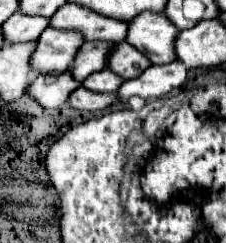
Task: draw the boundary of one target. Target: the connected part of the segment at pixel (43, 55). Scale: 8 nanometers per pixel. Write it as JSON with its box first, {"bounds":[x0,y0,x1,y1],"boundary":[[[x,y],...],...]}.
{"bounds":[31,27,83,75],"boundary":[[[47,27],[37,39],[31,67],[35,75],[47,75],[49,71],[67,71],[73,55],[83,45],[83,37],[75,31],[59,31]]]}

